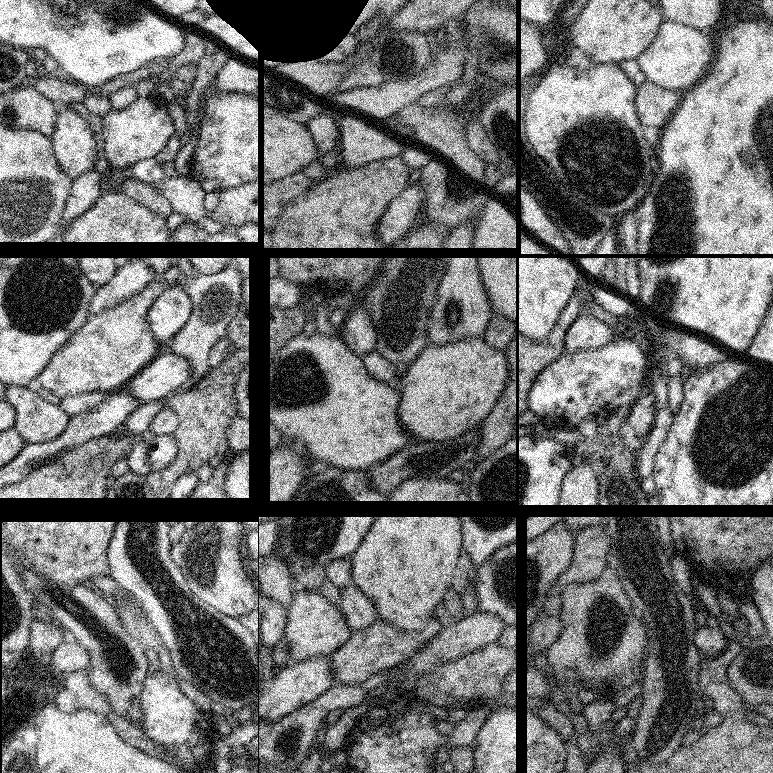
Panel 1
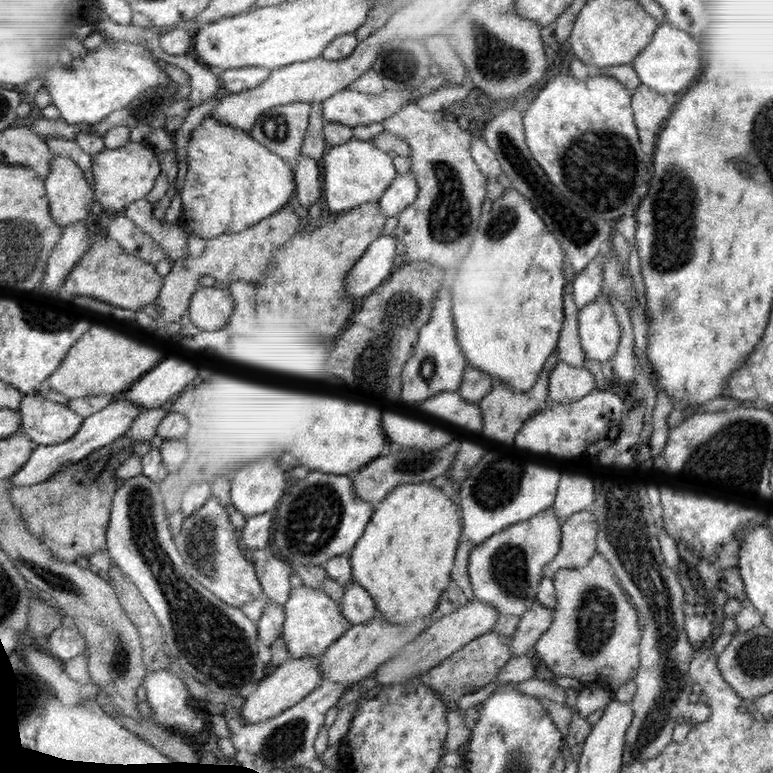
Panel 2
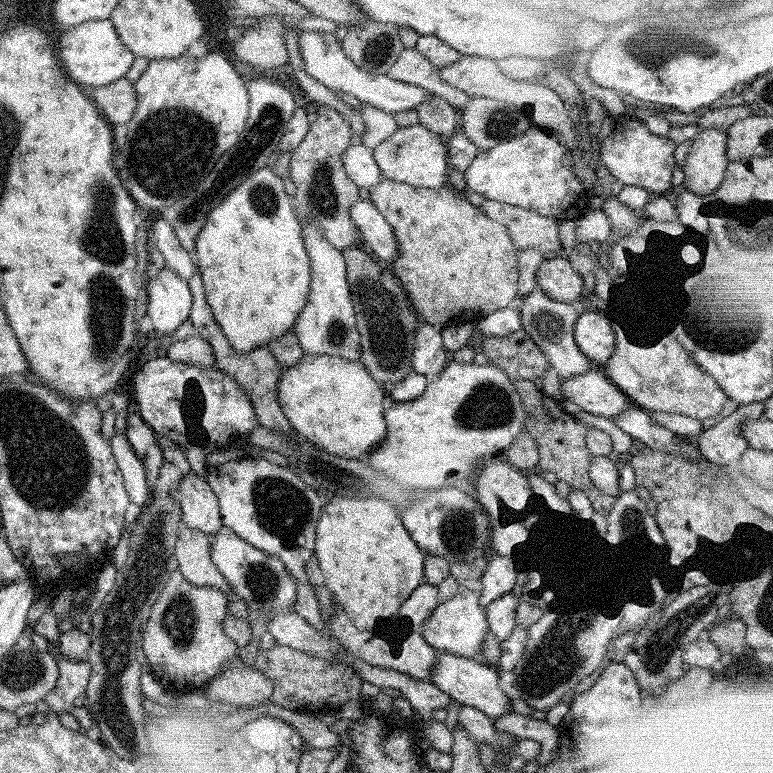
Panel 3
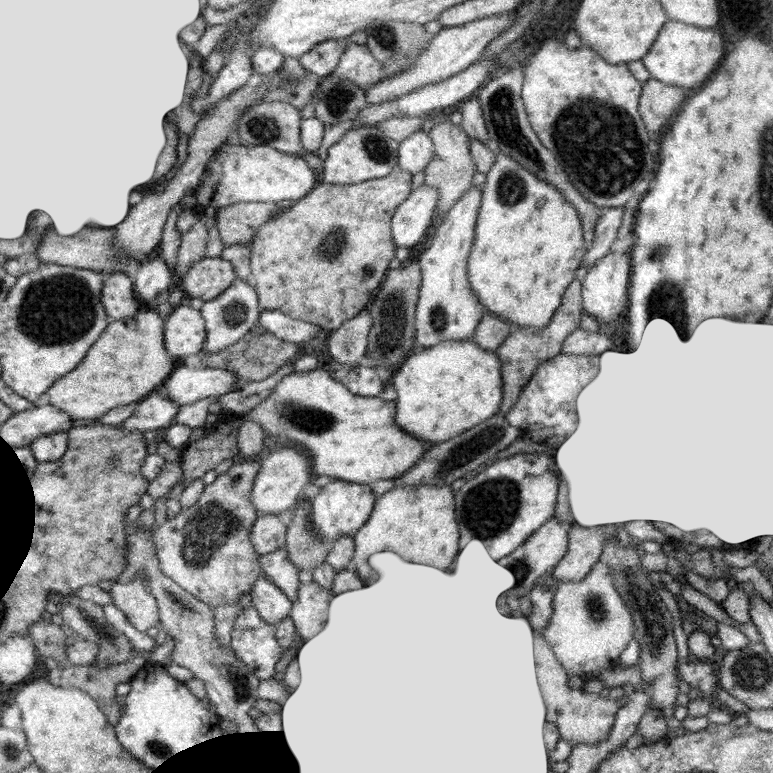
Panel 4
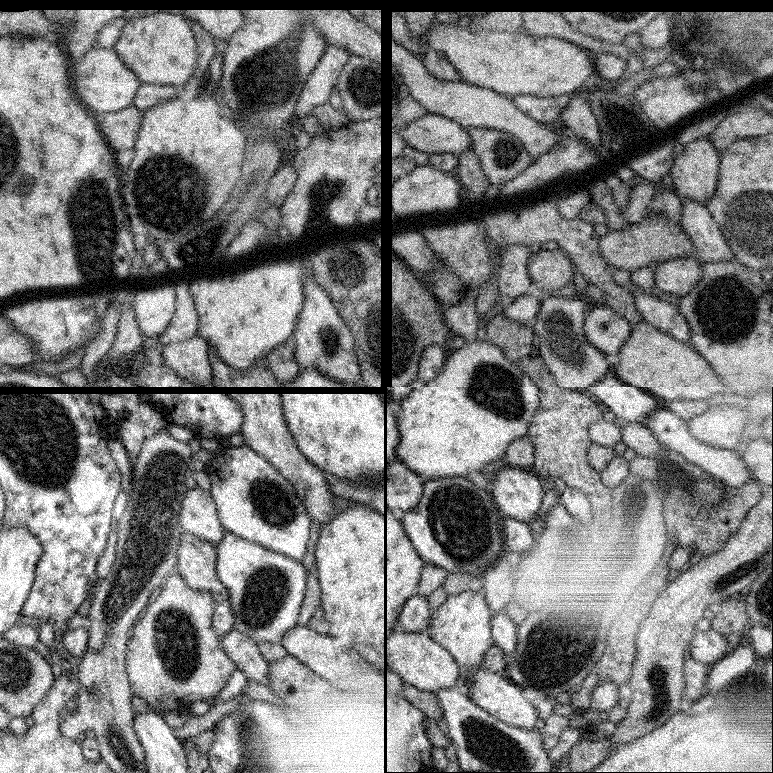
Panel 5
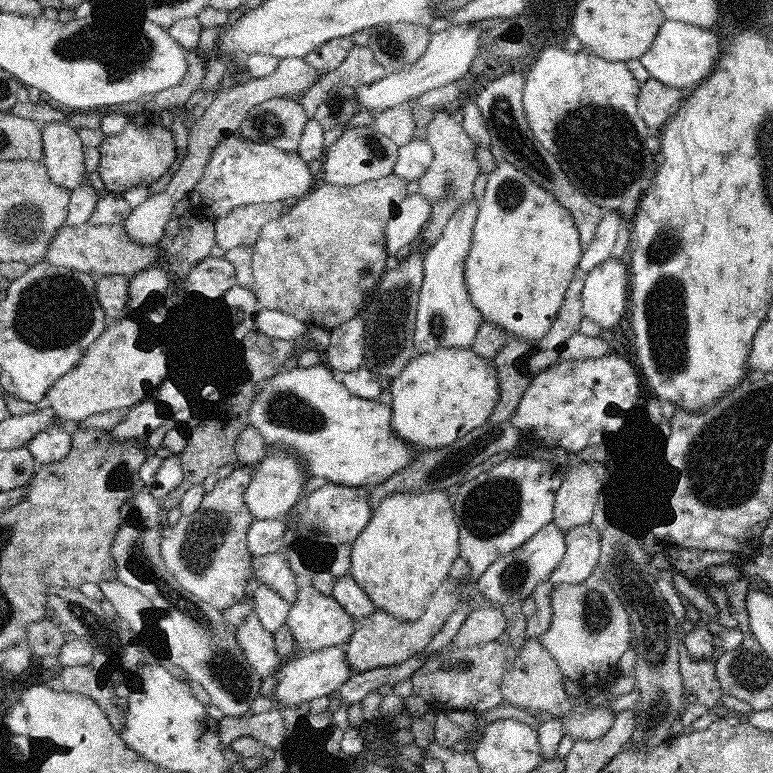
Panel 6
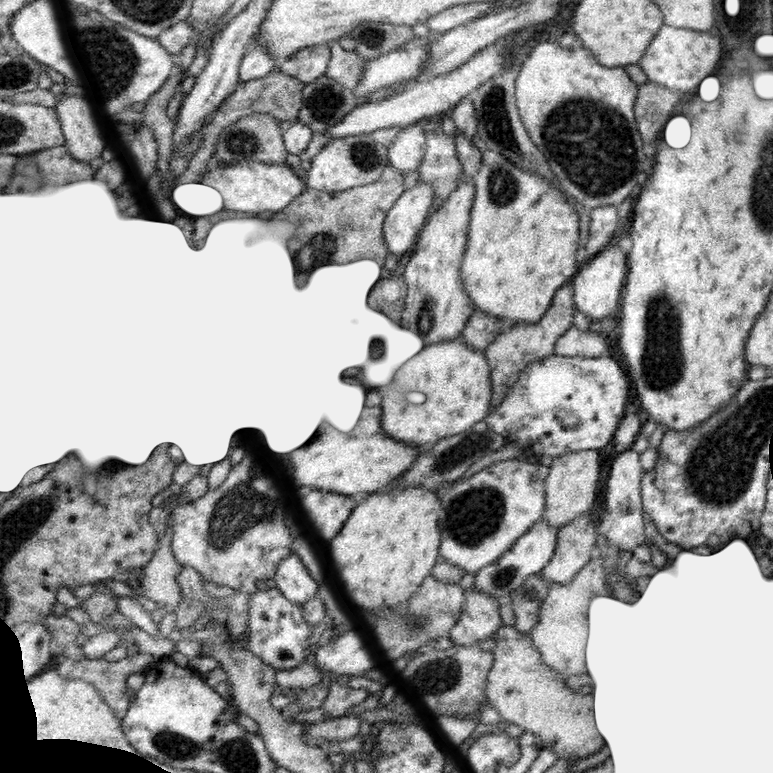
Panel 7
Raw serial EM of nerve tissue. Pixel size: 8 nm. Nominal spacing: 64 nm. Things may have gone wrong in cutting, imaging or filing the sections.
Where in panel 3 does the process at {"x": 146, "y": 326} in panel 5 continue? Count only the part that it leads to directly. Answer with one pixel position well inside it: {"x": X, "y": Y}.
{"x": 168, "y": 298}

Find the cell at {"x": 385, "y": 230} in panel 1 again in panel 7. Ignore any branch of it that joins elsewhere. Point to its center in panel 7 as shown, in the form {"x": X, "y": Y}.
{"x": 403, "y": 224}

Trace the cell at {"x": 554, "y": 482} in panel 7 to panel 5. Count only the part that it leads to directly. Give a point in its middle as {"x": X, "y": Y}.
{"x": 197, "y": 516}

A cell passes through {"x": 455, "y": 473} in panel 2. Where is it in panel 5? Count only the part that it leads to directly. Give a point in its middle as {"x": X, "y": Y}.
{"x": 264, "y": 430}

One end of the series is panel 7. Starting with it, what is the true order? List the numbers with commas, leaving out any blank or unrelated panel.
7, 4, 6, 3, 1, 2, 5

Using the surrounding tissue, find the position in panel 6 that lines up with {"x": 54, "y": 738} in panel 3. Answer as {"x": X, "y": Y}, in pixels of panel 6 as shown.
{"x": 718, "y": 738}

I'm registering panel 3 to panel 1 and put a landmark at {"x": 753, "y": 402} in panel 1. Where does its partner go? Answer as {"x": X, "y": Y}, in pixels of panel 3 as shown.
{"x": 30, "y": 428}

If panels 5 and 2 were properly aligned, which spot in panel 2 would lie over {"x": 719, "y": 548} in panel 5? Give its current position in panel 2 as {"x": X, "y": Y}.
{"x": 52, "y": 544}

